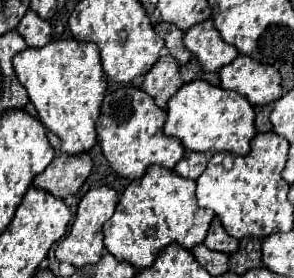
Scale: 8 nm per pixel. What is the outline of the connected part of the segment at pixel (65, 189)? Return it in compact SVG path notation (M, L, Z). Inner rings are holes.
M61 151L55 153L55 159L47 165L47 169L35 177L33 187L45 189L47 193L65 199L67 195L75 195L93 169L93 161L89 153L65 155Z

